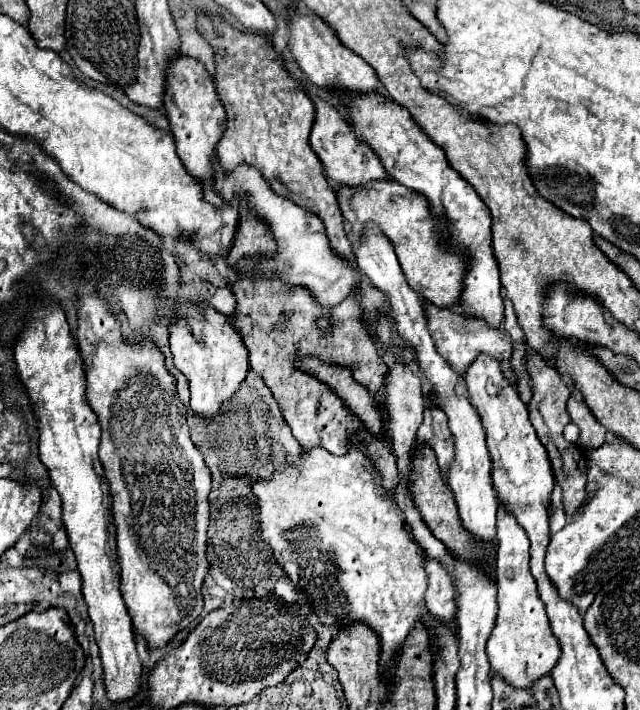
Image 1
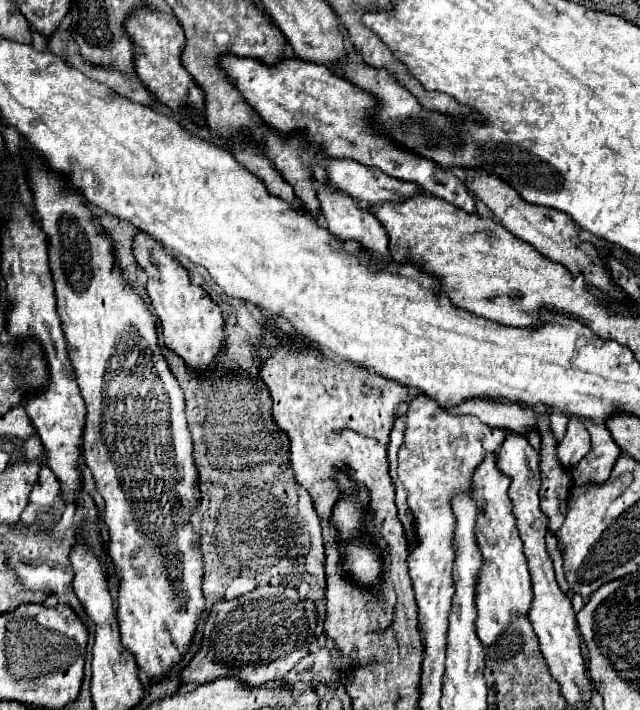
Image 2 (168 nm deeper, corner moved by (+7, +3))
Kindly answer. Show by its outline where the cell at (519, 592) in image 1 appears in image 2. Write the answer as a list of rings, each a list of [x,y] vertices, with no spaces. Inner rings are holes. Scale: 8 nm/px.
[[[494,454],[486,456],[484,462],[476,468],[474,476],[474,500],[478,504],[480,516],[476,524],[476,540],[484,554],[482,576],[478,580],[478,620],[476,632],[484,646],[492,646],[496,638],[506,632],[516,616],[528,616],[532,608],[532,582],[524,556],[524,546],[518,534],[516,518],[512,512],[512,500],[508,496],[510,478],[502,476],[494,464]]]

